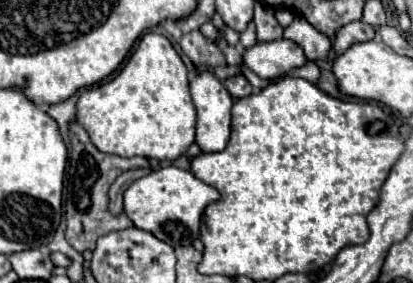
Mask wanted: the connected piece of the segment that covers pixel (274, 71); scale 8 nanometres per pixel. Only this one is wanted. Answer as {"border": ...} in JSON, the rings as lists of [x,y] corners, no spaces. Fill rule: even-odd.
{"border":[[[283,38],[283,40],[263,42],[247,48],[243,52],[243,62],[259,78],[273,80],[291,72],[293,68],[305,66],[307,58],[295,42]]]}

